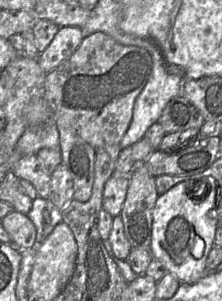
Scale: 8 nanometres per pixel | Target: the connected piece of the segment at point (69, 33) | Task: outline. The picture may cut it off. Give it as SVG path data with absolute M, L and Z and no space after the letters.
M60 27L52 42L37 58L39 65L46 73L52 71L74 54L82 40L80 27Z

